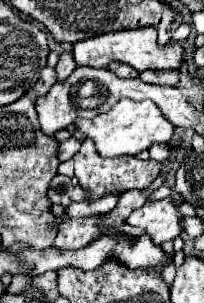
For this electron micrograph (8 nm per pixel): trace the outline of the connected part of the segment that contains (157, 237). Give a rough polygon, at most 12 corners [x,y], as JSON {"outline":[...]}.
{"outline":[[147,201],[127,223],[141,227],[155,245],[181,233],[177,203]]}

